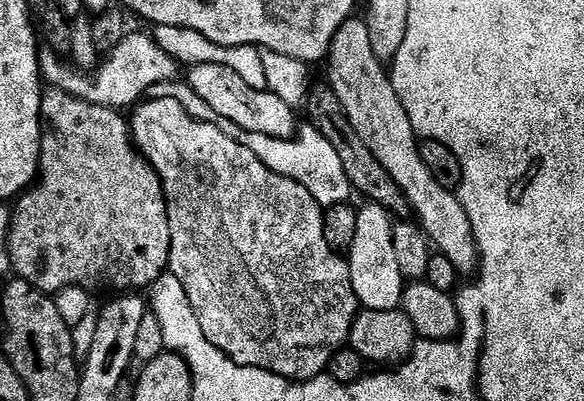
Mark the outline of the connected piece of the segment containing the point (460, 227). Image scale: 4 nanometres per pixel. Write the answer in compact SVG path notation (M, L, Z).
M349 18L334 36L326 59L327 81L362 144L374 152L378 164L382 164L406 196L409 211L413 215L416 213L415 221L428 235L429 243L438 253L446 256L446 260L450 260L461 275L475 275L480 265L480 253L476 251L470 220L459 197L453 191L442 188L442 184L430 176L430 168L422 164L420 142L410 124L410 116L406 116L406 108L402 108L402 100L398 100L398 92L394 92L385 63L380 62L378 56L374 56L374 48L370 48L367 21L360 19L359 22L358 18Z

